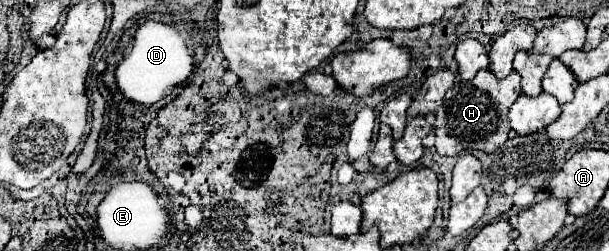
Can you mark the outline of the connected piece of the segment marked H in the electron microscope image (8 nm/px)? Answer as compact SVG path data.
M490 70L478 72L472 80L462 82L456 80L454 86L446 92L434 120L434 134L436 134L436 152L440 156L458 156L470 150L482 150L492 154L508 140L508 108L516 102L522 94L520 90L520 76L514 70L504 80L498 80Z

